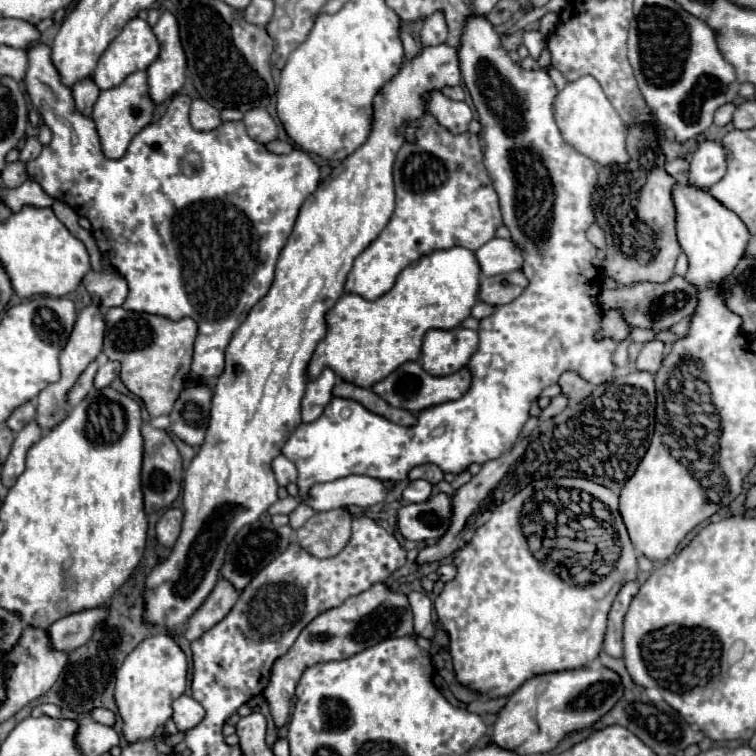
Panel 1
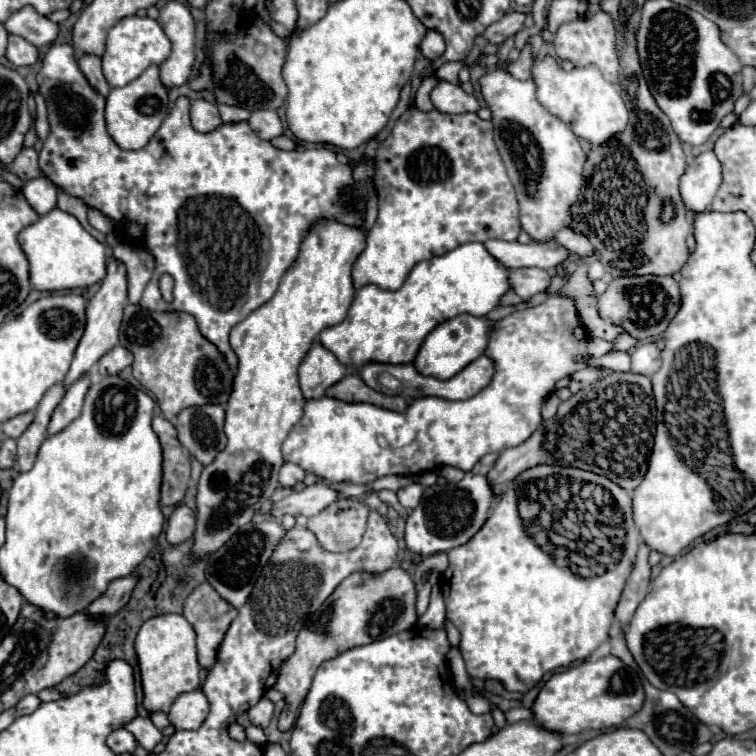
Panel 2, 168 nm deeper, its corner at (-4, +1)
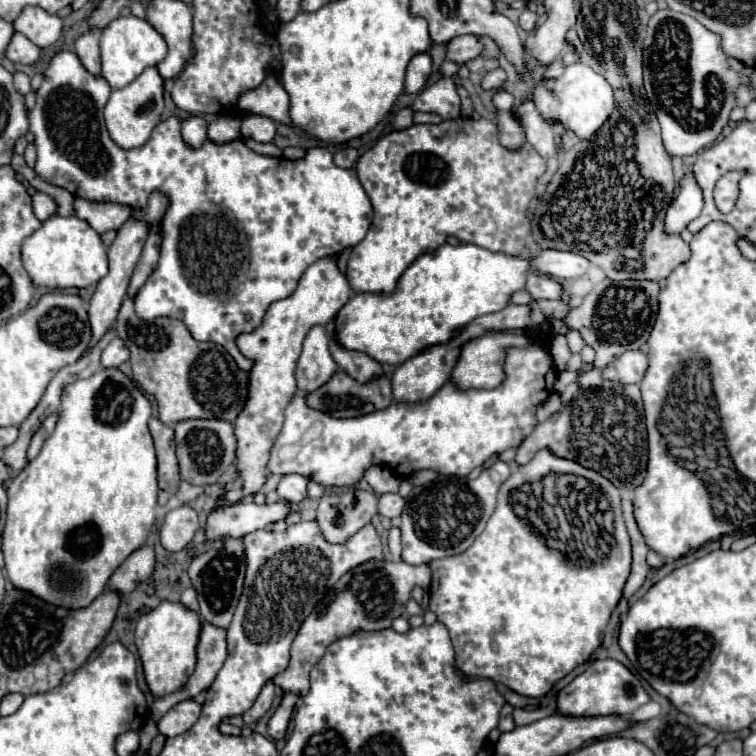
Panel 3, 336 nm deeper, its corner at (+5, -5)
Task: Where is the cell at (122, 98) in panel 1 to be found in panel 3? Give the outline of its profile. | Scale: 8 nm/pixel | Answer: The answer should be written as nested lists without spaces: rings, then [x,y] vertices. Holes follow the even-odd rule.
[[[146,68],[134,82],[130,82],[126,88],[114,90],[110,94],[110,100],[104,108],[104,120],[110,138],[116,142],[116,146],[124,150],[140,148],[148,142],[154,126],[160,122],[160,114],[164,110],[164,88],[162,78],[156,68]]]

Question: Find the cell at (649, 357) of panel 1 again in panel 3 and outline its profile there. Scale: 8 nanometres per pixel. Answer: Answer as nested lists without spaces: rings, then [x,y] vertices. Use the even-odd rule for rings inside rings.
[[[630,350],[624,352],[618,360],[616,360],[616,370],[618,370],[618,378],[624,384],[638,384],[646,370],[648,370],[648,356],[640,350]]]

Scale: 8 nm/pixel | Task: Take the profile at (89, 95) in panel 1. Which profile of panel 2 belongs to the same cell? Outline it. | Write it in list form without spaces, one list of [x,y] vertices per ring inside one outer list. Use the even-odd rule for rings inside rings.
[[[85,54],[85,56],[81,56],[81,58],[79,58],[79,68],[83,70],[83,74],[87,76],[87,80],[89,80],[89,84],[91,84],[93,88],[97,88],[103,96],[109,94],[111,86],[107,84],[107,80],[105,80],[105,76],[103,76],[103,72],[101,72],[101,58],[99,58],[99,56],[95,56],[95,54]]]

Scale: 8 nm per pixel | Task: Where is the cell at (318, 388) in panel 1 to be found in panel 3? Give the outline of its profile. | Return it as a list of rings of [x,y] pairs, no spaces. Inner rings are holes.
[[[314,326],[304,344],[300,358],[296,362],[296,382],[298,390],[310,394],[324,386],[334,374],[338,366],[330,354],[330,336],[324,326]]]

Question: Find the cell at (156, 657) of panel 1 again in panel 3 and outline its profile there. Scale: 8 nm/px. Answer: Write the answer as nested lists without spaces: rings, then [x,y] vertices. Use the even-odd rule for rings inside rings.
[[[162,602],[156,610],[144,614],[138,620],[134,642],[142,660],[144,678],[154,698],[178,692],[186,686],[196,664],[196,642],[200,632],[200,616],[184,610],[178,602]]]

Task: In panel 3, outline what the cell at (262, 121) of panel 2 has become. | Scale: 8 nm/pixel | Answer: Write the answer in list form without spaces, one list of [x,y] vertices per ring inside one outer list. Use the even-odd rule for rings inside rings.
[[[248,114],[242,120],[242,136],[252,138],[256,142],[272,142],[276,134],[276,124],[270,118]]]

